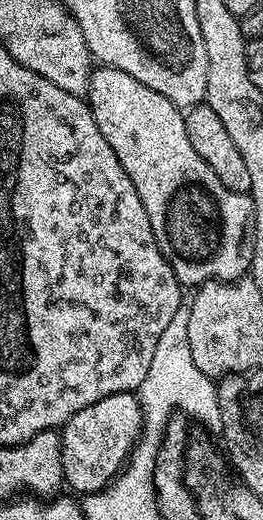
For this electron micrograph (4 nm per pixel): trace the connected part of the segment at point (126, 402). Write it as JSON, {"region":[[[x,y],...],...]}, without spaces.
{"region":[[[129,391],[113,393],[97,401],[97,405],[89,405],[89,409],[81,409],[81,413],[73,413],[73,417],[69,417],[69,421],[63,424],[59,437],[64,484],[68,488],[71,486],[73,490],[79,491],[80,496],[95,494],[123,470],[132,447],[142,434],[143,406],[139,403],[138,398]]]}

